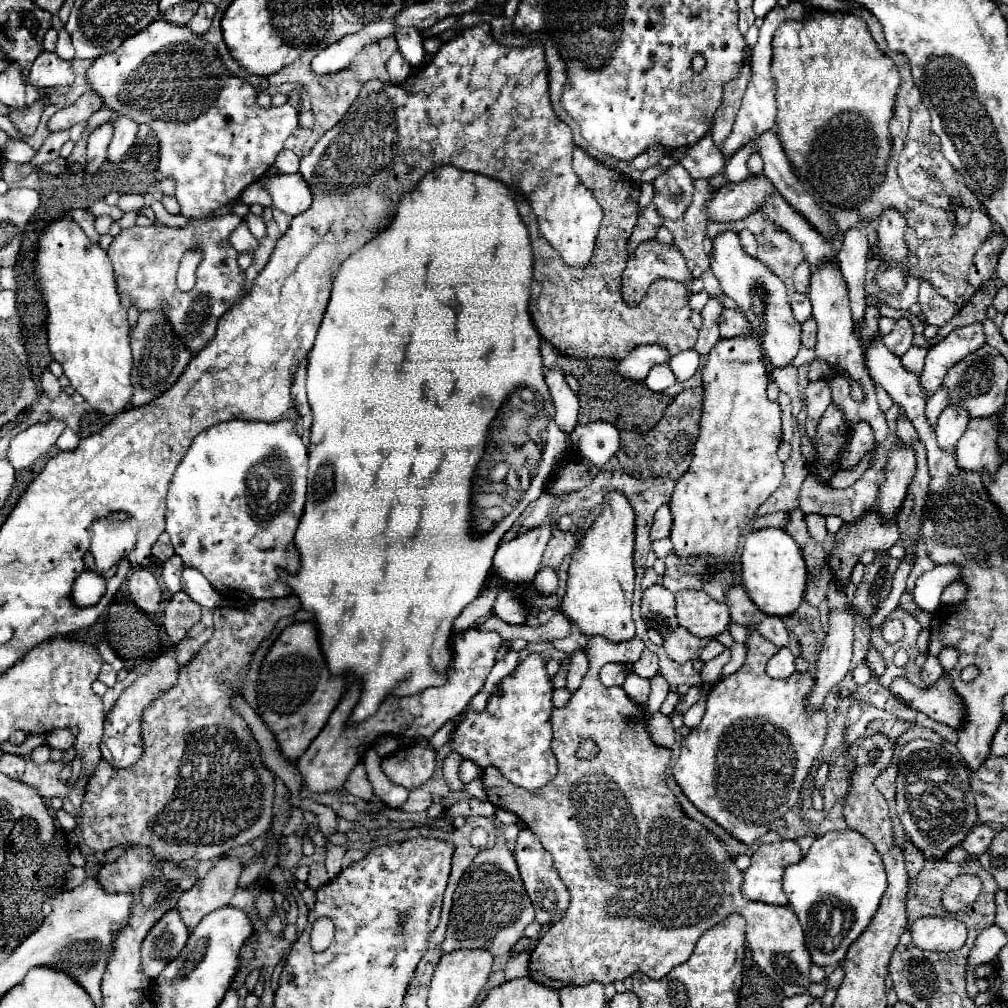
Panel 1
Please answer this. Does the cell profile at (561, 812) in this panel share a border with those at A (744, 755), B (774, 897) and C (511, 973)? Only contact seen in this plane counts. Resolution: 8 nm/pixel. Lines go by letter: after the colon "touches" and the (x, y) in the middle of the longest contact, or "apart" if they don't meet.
A: touches (672, 762)
B: touches (755, 900)
C: touches (529, 963)

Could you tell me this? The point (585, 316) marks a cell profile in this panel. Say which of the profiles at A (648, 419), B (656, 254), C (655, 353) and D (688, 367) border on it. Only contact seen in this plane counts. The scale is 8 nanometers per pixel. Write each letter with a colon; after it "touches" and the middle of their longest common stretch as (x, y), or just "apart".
A: touches (589, 357)
B: touches (648, 287)
C: touches (647, 344)
D: touches (680, 351)

